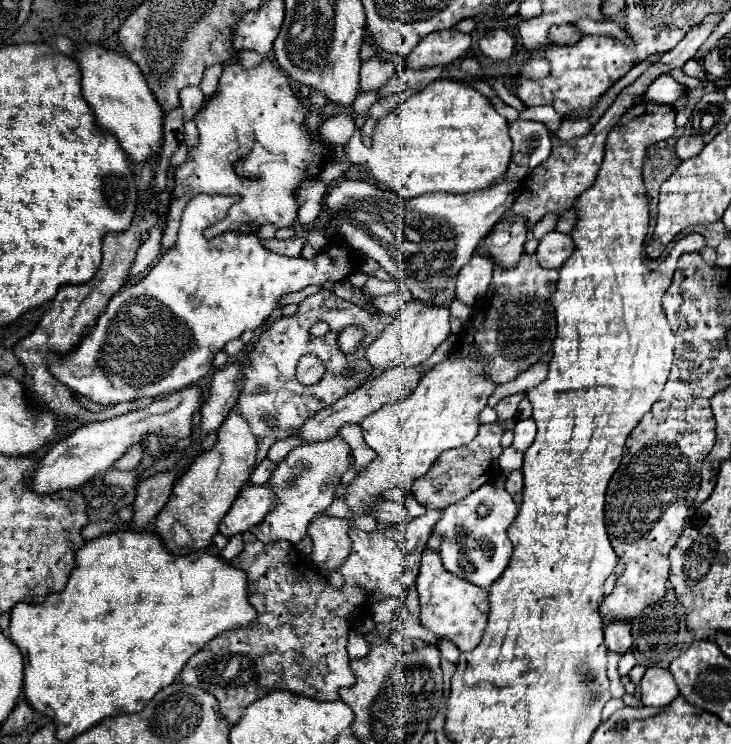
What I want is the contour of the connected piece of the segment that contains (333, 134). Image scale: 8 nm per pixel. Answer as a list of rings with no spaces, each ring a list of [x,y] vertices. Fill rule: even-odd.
[[[336,115],[322,123],[320,137],[330,145],[346,145],[356,129],[356,121],[352,115]]]

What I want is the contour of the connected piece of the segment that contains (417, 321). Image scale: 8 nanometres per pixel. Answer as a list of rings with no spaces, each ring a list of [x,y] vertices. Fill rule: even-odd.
[[[412,299],[402,307],[400,317],[394,319],[394,323],[390,323],[380,333],[380,337],[364,349],[364,357],[376,369],[378,367],[392,369],[398,365],[404,365],[404,367],[420,365],[436,351],[436,347],[448,335],[450,335],[450,311],[446,307],[430,307],[430,305],[424,305],[424,303]]]

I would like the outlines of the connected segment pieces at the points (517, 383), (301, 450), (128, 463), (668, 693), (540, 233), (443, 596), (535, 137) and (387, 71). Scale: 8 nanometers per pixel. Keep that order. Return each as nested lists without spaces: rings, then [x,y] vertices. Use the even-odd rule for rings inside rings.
[[[538,361],[536,365],[532,365],[530,369],[526,369],[520,377],[516,377],[514,381],[510,381],[506,385],[498,385],[496,393],[492,393],[492,397],[488,399],[488,405],[496,407],[496,403],[500,399],[504,399],[506,395],[512,395],[512,393],[518,393],[518,391],[528,391],[528,389],[540,385],[544,381],[546,373],[548,373],[548,363]]]
[[[338,435],[328,439],[328,441],[316,441],[312,445],[300,445],[292,449],[272,471],[272,477],[268,481],[268,487],[276,495],[276,505],[264,517],[264,521],[256,527],[252,527],[252,533],[264,541],[290,541],[296,545],[304,535],[310,525],[310,521],[328,509],[328,505],[336,497],[336,487],[340,485],[342,473],[352,465],[352,455],[350,455],[350,445],[340,439]]]
[[[134,445],[130,447],[124,457],[120,457],[116,463],[114,463],[114,469],[120,469],[120,471],[132,471],[140,465],[142,461],[142,447],[140,445]]]
[[[660,667],[646,669],[640,687],[642,687],[642,703],[648,707],[666,707],[678,697],[676,681],[668,669]]]
[[[550,213],[550,215],[546,215],[544,219],[541,219],[536,225],[533,227],[533,236],[534,238],[540,240],[548,231],[552,231],[554,227],[556,227],[556,221],[558,221],[558,215],[554,215],[554,213]]]
[[[426,549],[422,553],[422,565],[416,579],[420,609],[422,609],[422,625],[434,631],[438,637],[448,637],[460,651],[472,651],[486,629],[488,615],[488,593],[478,585],[462,581],[460,577],[442,569],[440,555]]]
[[[518,119],[510,125],[510,137],[514,141],[512,161],[506,173],[506,181],[520,181],[528,173],[546,161],[552,149],[552,135],[542,123]]]
[[[372,57],[368,61],[362,61],[360,67],[360,91],[370,91],[370,89],[380,89],[392,75],[396,73],[394,63],[390,59],[382,57]]]

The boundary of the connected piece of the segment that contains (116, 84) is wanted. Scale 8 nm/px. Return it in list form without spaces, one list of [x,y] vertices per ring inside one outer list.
[[[96,45],[80,47],[76,59],[82,71],[82,95],[90,103],[96,123],[118,137],[122,149],[134,163],[148,163],[154,159],[164,143],[164,111],[148,89],[140,69],[132,59]]]

